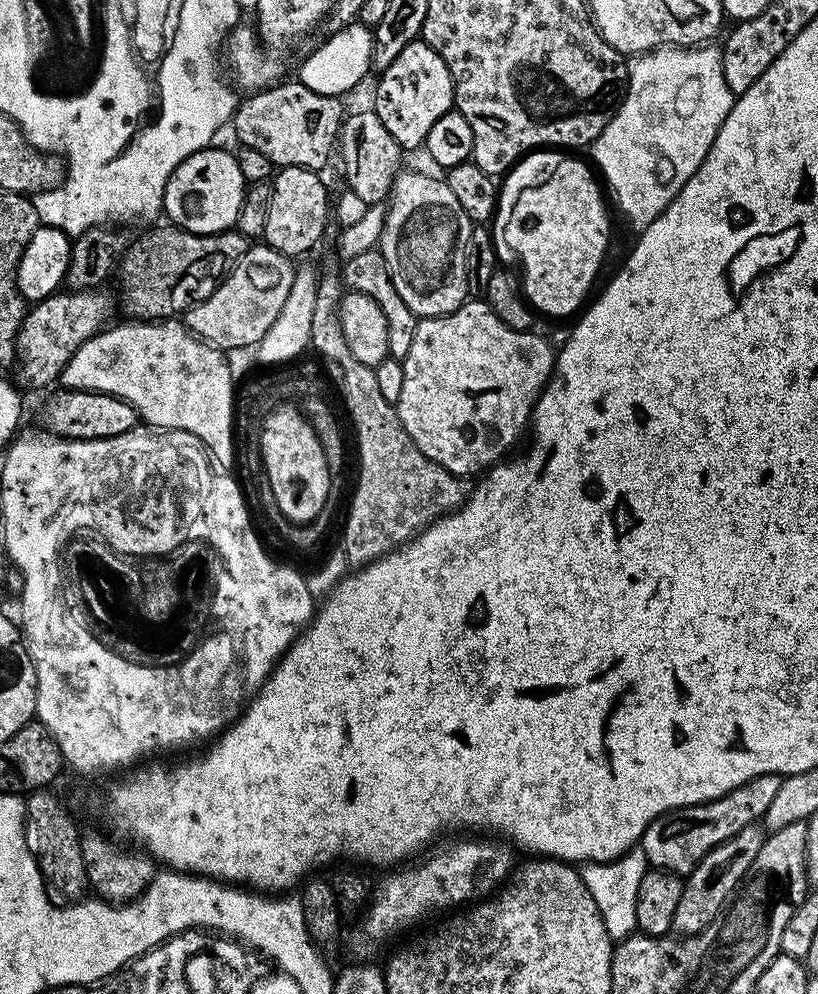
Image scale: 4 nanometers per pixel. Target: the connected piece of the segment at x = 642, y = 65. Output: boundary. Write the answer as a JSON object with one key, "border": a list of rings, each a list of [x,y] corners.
{"border":[[[708,42],[705,43],[703,46],[665,46],[663,48],[654,48],[651,52],[641,52],[639,54],[633,55],[631,59],[627,61],[628,65],[628,79],[626,81],[626,87],[623,89],[622,92],[622,99],[619,104],[616,105],[616,110],[614,111],[610,122],[607,124],[606,128],[602,130],[602,134],[598,136],[595,142],[590,146],[590,153],[592,152],[592,156],[595,162],[598,164],[599,168],[602,170],[604,174],[603,183],[606,185],[608,183],[607,191],[610,193],[612,191],[612,196],[616,199],[616,204],[620,207],[620,212],[622,215],[625,216],[626,219],[629,220],[630,223],[636,227],[636,230],[643,230],[646,226],[650,226],[650,222],[654,222],[654,218],[658,218],[658,214],[662,214],[662,210],[666,210],[666,206],[670,206],[670,202],[674,202],[674,198],[678,194],[678,190],[682,190],[682,186],[686,186],[686,182],[690,180],[693,176],[694,171],[698,170],[698,166],[702,164],[705,160],[706,154],[709,152],[710,146],[713,145],[714,138],[717,137],[718,130],[721,129],[722,122],[726,120],[726,115],[730,114],[730,110],[732,109],[732,102],[733,102],[733,95],[732,91],[730,90],[730,86],[726,86],[726,78],[722,74],[722,54],[720,53],[720,48],[715,45],[715,43]]]}

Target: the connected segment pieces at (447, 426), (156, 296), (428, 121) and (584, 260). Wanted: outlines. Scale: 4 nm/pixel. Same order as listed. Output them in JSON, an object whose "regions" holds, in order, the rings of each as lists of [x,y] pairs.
{"regions":[[[[469,299],[450,314],[421,319],[410,354],[402,363],[402,394],[394,407],[406,434],[430,462],[438,462],[455,476],[469,478],[493,467],[520,431],[529,427],[536,399],[554,375],[554,348],[536,330],[519,332],[506,326],[483,299]]],[[[167,226],[168,228],[152,228],[149,232],[144,232],[141,234],[137,240],[133,239],[129,243],[128,249],[125,250],[123,256],[120,257],[120,263],[118,265],[118,277],[120,276],[120,300],[118,296],[118,304],[124,307],[125,317],[131,318],[136,322],[155,322],[161,318],[167,317],[169,315],[168,307],[172,304],[172,295],[176,292],[176,287],[180,284],[180,279],[191,270],[195,264],[208,264],[211,260],[225,260],[225,265],[231,266],[236,263],[238,258],[242,258],[242,254],[246,254],[246,250],[250,246],[249,237],[242,235],[240,232],[235,230],[229,230],[227,232],[216,232],[212,236],[195,236],[194,233],[186,231],[185,228],[177,228],[175,226]]],[[[417,38],[411,40],[406,50],[402,50],[402,54],[398,54],[398,58],[394,58],[394,62],[390,62],[390,66],[386,66],[379,76],[380,81],[376,84],[374,111],[378,114],[378,118],[382,118],[382,126],[390,130],[394,142],[398,142],[401,149],[419,149],[423,145],[426,134],[430,134],[430,126],[434,126],[434,122],[438,122],[442,114],[453,111],[454,108],[452,79],[450,70],[446,70],[446,62],[442,62],[442,58],[438,58],[436,51],[424,43],[423,39]]],[[[579,159],[576,164],[563,164],[556,176],[543,188],[526,192],[514,212],[512,222],[540,222],[540,256],[532,262],[532,284],[522,286],[524,299],[537,313],[568,316],[571,312],[579,313],[589,299],[588,291],[608,252],[605,193],[598,180],[597,184],[583,159]]]]}

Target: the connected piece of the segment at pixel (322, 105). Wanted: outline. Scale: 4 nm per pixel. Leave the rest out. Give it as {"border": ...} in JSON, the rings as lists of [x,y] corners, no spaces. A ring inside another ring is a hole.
{"border":[[[277,82],[271,88],[251,93],[237,103],[232,119],[237,143],[261,151],[278,168],[298,166],[323,171],[331,152],[333,155],[344,121],[341,97],[316,94],[299,82],[284,83]]]}

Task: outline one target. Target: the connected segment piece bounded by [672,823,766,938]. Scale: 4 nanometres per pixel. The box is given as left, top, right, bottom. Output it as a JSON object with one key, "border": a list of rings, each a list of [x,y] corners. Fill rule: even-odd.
{"border":[[[759,823],[746,826],[738,830],[734,838],[714,846],[714,850],[710,850],[706,858],[702,858],[702,862],[698,862],[698,866],[694,866],[694,870],[683,877],[682,899],[678,901],[678,907],[674,909],[672,923],[672,932],[677,937],[698,936],[718,918],[743,883],[744,876],[762,849],[765,837],[765,829]]]}

